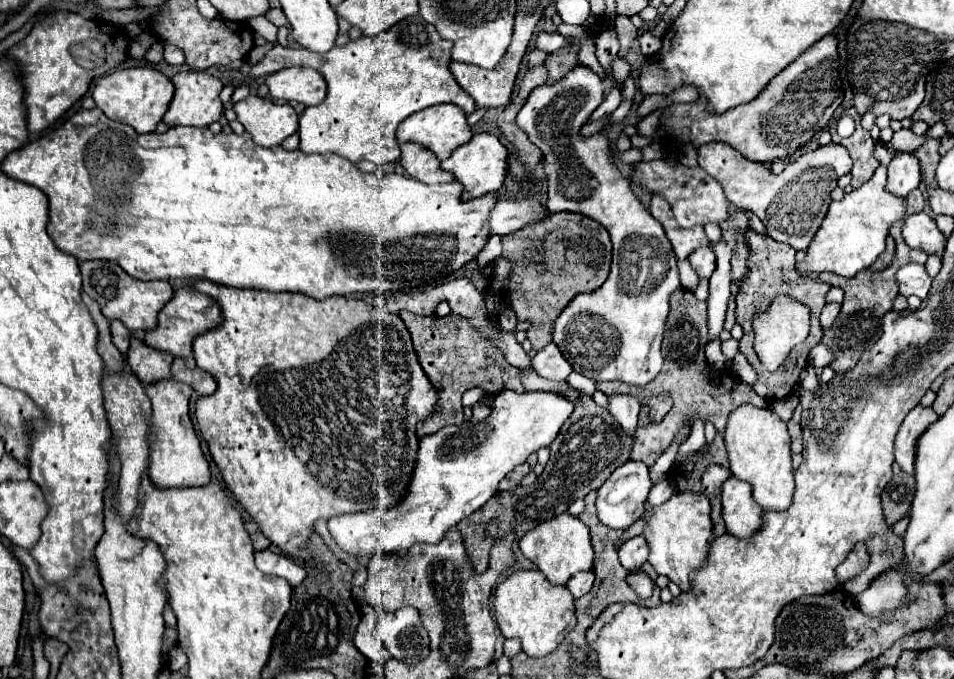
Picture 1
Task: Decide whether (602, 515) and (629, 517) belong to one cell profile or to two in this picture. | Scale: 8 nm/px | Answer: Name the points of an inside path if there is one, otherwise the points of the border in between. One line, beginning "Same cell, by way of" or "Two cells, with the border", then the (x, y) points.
Same cell, by way of (616, 515)

